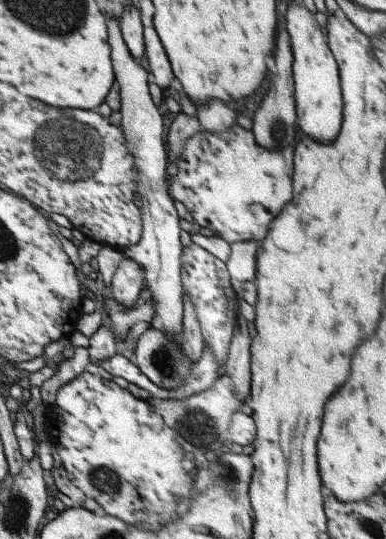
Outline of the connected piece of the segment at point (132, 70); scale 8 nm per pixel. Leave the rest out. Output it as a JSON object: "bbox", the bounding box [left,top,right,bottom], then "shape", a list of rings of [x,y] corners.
{"bbox":[109,19,185,346],"shape":[[[109,19],[109,25],[113,25],[113,57],[117,57],[117,77],[121,77],[121,87],[123,87],[123,129],[125,129],[128,137],[128,144],[132,152],[136,155],[138,168],[141,170],[141,181],[138,181],[139,189],[139,204],[142,207],[145,220],[145,233],[143,239],[137,245],[130,245],[122,249],[125,259],[131,258],[138,261],[146,269],[147,288],[153,290],[156,299],[156,308],[158,317],[156,318],[156,325],[159,324],[161,331],[165,331],[165,337],[168,337],[174,344],[184,346],[185,339],[183,334],[183,282],[181,277],[181,227],[179,226],[179,214],[174,206],[174,199],[171,197],[167,180],[168,155],[165,147],[165,119],[163,113],[159,111],[159,105],[153,101],[151,95],[152,78],[149,71],[135,59],[128,43],[126,42],[124,31],[122,30],[122,21],[117,19]]]}

